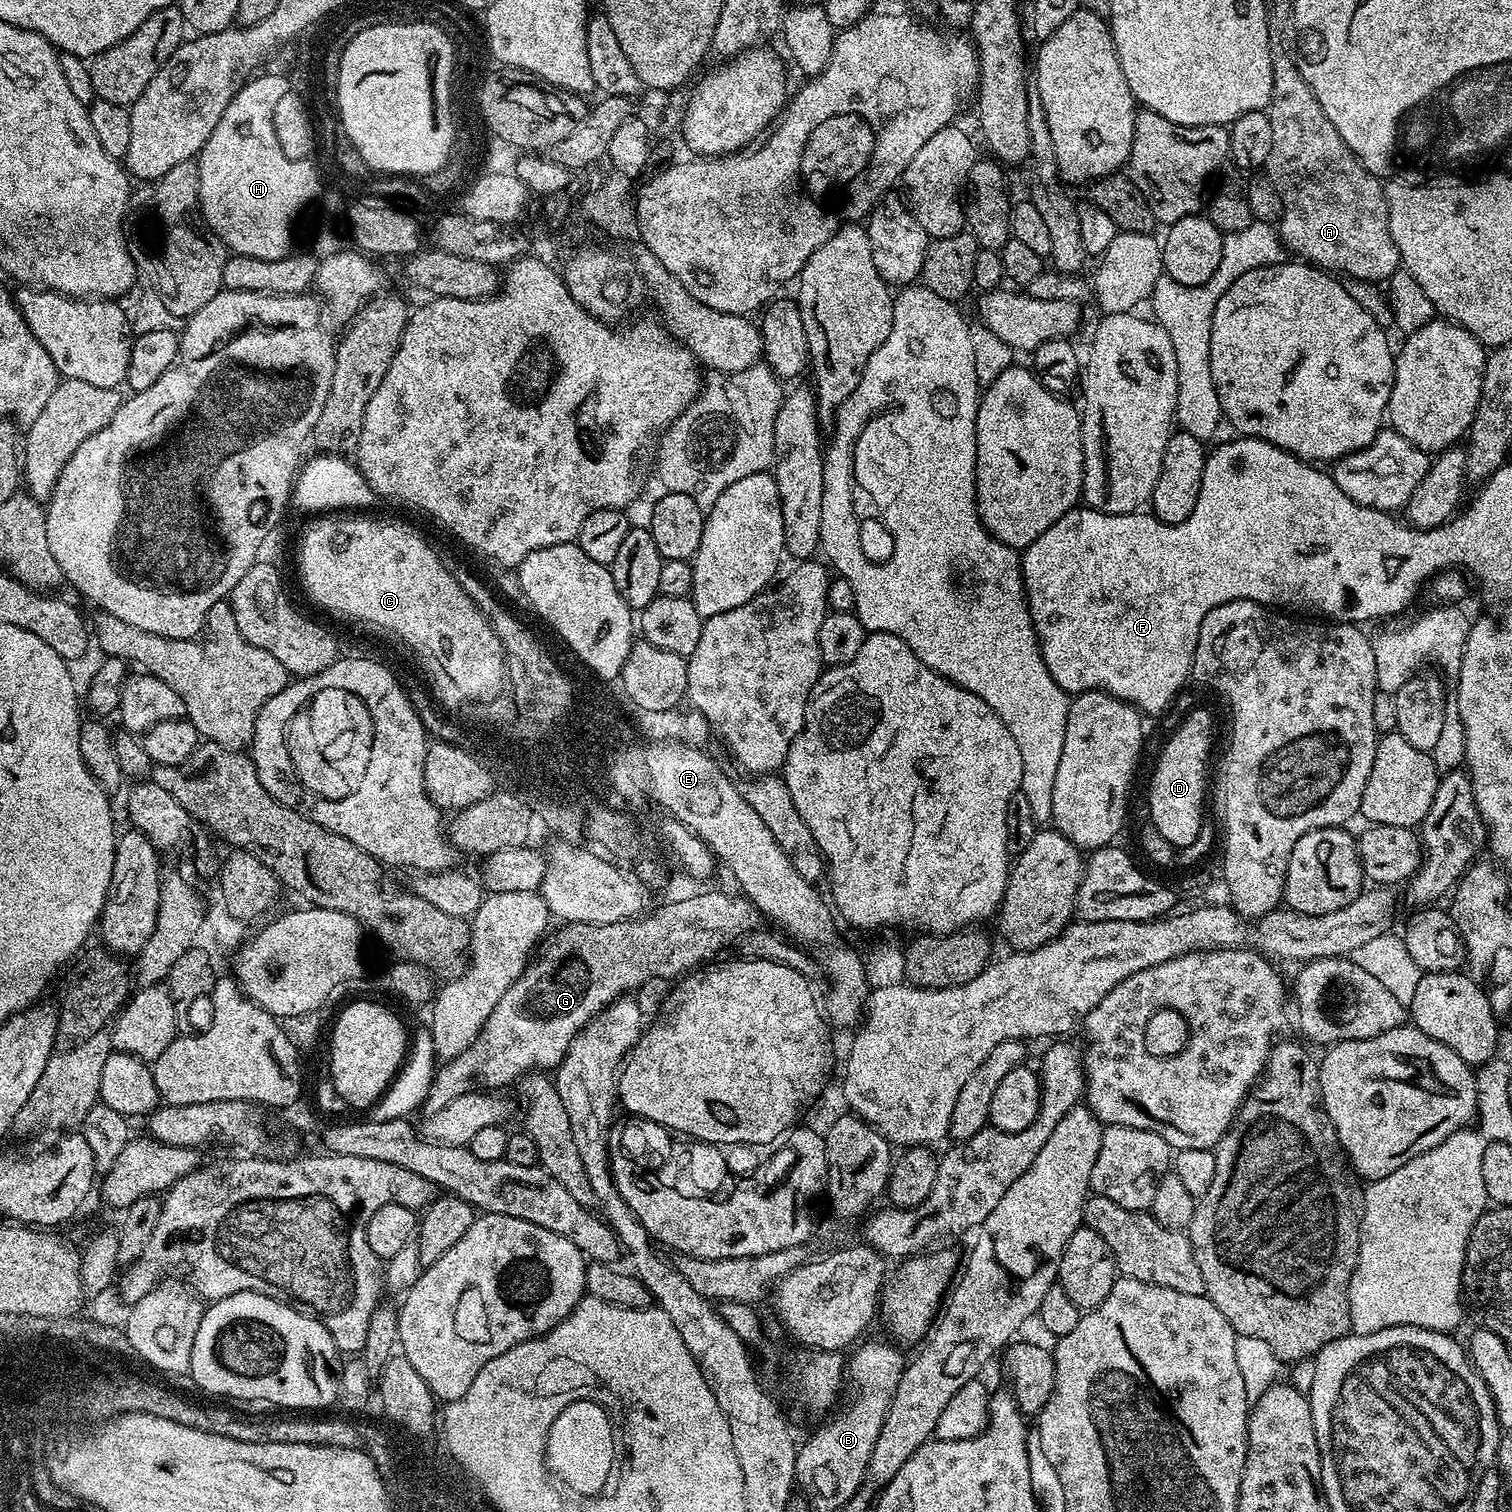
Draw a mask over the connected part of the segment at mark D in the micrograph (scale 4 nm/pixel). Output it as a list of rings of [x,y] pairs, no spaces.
[[[1196,708],[1164,744],[1152,781],[1148,784],[1147,819],[1173,848],[1185,848],[1198,838],[1204,820],[1204,787],[1209,787],[1208,755],[1212,752],[1212,716],[1204,708]]]

